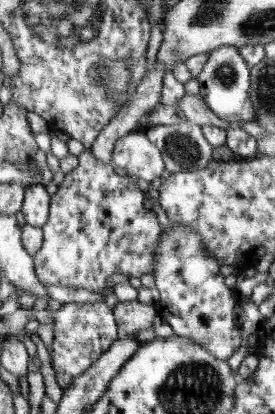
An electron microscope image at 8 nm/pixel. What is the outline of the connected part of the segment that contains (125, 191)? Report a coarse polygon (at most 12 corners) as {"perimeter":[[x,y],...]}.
{"perimeter":[[89,150],[58,177],[45,286],[97,294],[154,273],[143,193]]}

